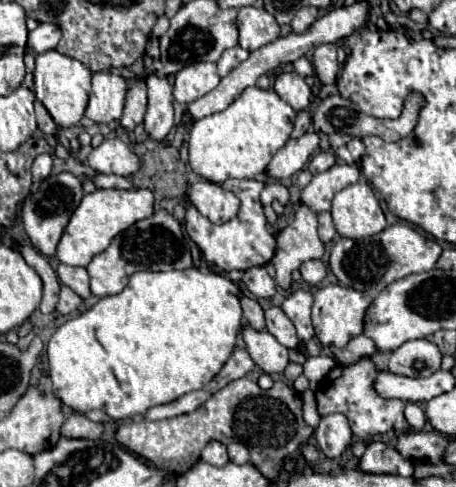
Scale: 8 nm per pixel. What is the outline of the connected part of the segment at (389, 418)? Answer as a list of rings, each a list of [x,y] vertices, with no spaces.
[[[359,360],[351,366],[335,366],[319,384],[315,396],[317,396],[317,406],[319,406],[319,414],[327,416],[327,414],[345,414],[353,436],[361,438],[361,440],[371,440],[371,436],[377,434],[385,434],[389,430],[401,430],[407,432],[411,426],[405,420],[405,402],[403,400],[385,400],[381,396],[377,396],[377,392],[373,390],[373,372],[377,372],[377,366],[371,360]]]

